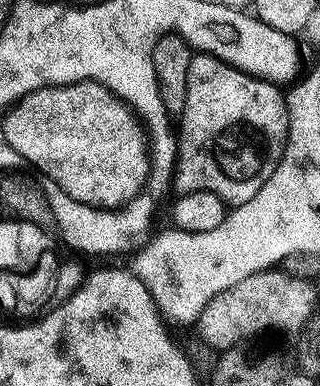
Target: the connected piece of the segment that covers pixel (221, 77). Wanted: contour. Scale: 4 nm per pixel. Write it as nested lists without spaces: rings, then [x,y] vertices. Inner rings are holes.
[[[194,54],[188,66],[188,102],[180,117],[182,129],[177,129],[178,154],[174,161],[172,188],[175,193],[211,192],[227,206],[237,206],[256,198],[256,194],[278,169],[282,149],[288,138],[288,110],[283,89],[266,80],[257,80],[245,70],[234,68],[215,56]]]

